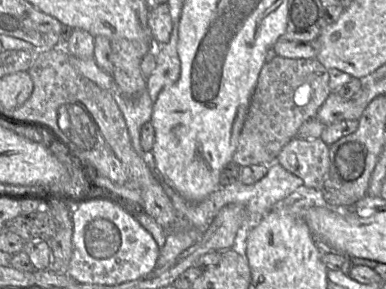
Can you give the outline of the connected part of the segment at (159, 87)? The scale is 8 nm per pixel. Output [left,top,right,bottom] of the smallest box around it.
[147,20,181,102]

